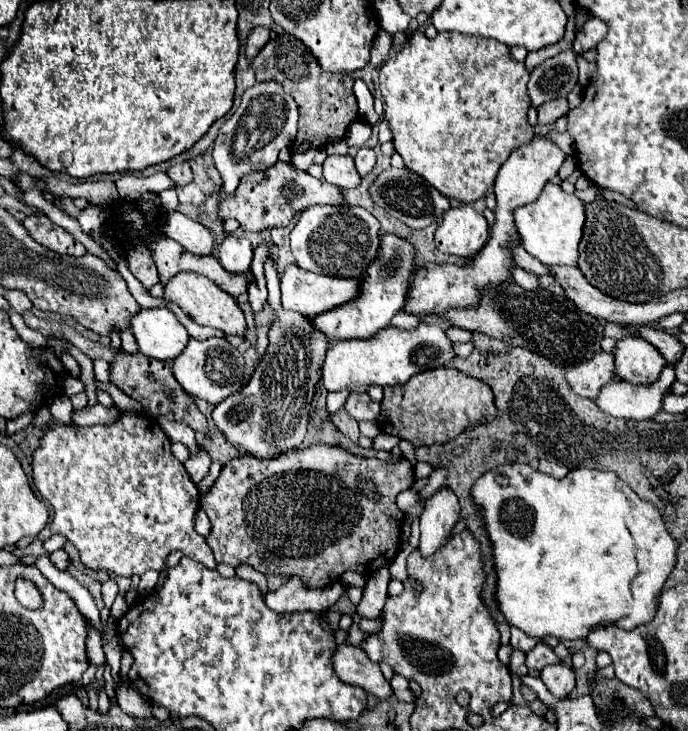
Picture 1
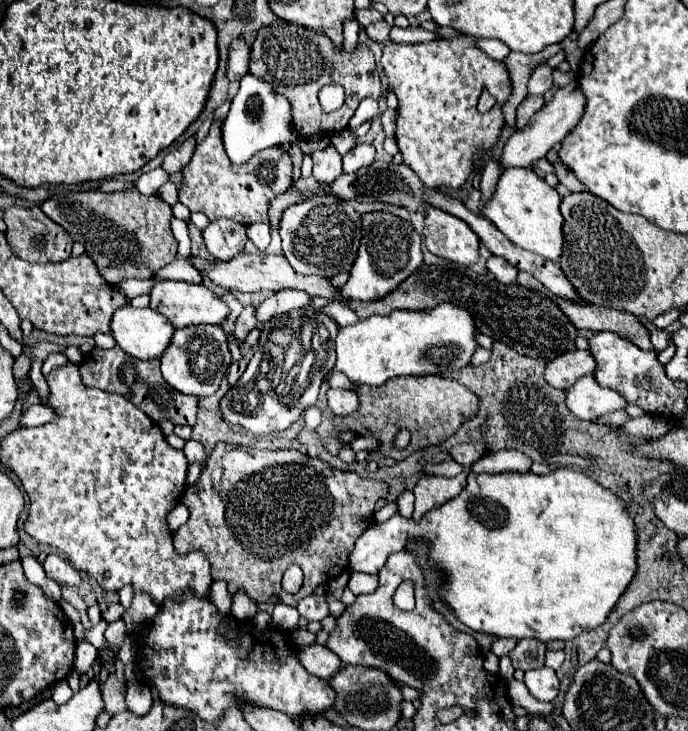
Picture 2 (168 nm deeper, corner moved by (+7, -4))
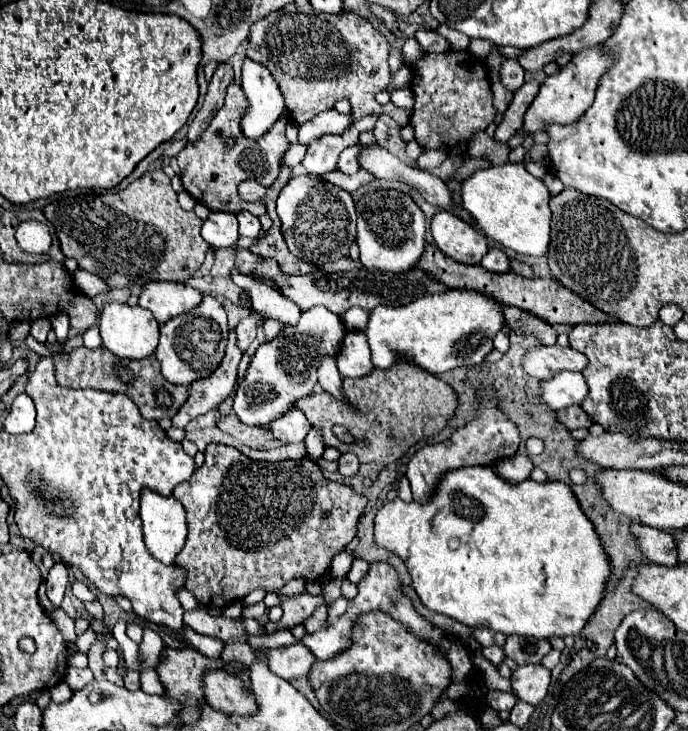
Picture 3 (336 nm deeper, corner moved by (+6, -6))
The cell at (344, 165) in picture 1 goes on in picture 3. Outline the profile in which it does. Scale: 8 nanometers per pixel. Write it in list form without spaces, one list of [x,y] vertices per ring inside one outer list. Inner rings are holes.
[[[370,114],[366,118],[360,118],[356,122],[356,126],[352,126],[344,134],[338,134],[338,136],[326,134],[326,136],[320,136],[314,142],[310,142],[306,156],[302,160],[302,166],[306,168],[306,172],[314,174],[314,176],[322,176],[326,172],[336,170],[336,160],[338,160],[340,152],[348,146],[354,146],[358,142],[358,134],[362,130],[374,128],[376,120],[378,120],[378,116]]]

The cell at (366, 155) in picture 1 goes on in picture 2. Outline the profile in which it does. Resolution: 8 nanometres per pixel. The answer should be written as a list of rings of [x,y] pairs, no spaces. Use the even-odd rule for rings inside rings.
[[[357,144],[343,156],[343,172],[353,174],[363,166],[369,166],[375,158],[375,148],[371,144]]]

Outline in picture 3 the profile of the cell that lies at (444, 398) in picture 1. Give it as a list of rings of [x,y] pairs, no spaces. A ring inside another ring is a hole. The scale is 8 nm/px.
[[[400,362],[392,366],[392,370],[374,370],[366,378],[342,378],[342,384],[346,400],[354,404],[358,412],[352,412],[348,402],[342,404],[328,392],[312,392],[300,398],[296,408],[306,414],[312,428],[322,432],[326,446],[336,448],[340,454],[352,452],[360,462],[398,462],[418,440],[438,434],[458,406],[456,392],[446,382],[408,362]],[[334,424],[346,426],[354,436],[354,444],[346,446],[340,442],[332,434]]]

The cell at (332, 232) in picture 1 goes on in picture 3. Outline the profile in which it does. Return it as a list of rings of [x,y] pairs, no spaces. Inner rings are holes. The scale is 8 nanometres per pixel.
[[[292,176],[280,190],[276,212],[290,252],[300,260],[314,262],[316,266],[348,256],[348,246],[356,240],[356,210],[352,196],[346,190],[340,190],[340,186],[320,182],[320,176]]]

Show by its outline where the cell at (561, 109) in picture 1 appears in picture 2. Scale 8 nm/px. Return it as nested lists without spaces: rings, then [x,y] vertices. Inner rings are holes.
[[[527,96],[521,106],[517,108],[517,126],[527,126],[531,116],[535,116],[535,112],[539,112],[539,108],[543,108],[545,100],[541,96]]]

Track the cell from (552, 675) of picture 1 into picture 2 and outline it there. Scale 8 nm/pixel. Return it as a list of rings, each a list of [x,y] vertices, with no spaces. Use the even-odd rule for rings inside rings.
[[[539,668],[539,670],[527,670],[525,672],[525,684],[529,692],[543,702],[553,702],[559,694],[559,678],[555,670],[551,668]]]

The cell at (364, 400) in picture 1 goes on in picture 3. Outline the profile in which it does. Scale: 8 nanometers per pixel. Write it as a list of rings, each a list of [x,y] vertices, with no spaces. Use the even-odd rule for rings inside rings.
[[[332,356],[320,358],[316,370],[318,370],[318,382],[320,382],[320,386],[326,392],[330,392],[334,398],[346,400],[344,394],[342,394],[342,378],[340,378],[340,372],[336,370],[336,358],[332,358]]]

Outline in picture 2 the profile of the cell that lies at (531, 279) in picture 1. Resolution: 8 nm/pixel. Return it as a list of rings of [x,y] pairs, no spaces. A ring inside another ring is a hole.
[[[491,256],[487,262],[487,268],[495,276],[495,280],[499,280],[503,284],[513,284],[517,280],[517,274],[519,274],[517,268],[513,268],[507,260],[503,260],[499,256]]]

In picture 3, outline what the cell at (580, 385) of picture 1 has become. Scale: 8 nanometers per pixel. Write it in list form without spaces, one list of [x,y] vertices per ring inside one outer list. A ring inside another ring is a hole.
[[[558,344],[530,348],[522,360],[522,368],[538,380],[552,378],[552,374],[560,370],[582,372],[586,364],[588,364],[588,358],[584,354],[580,354],[578,350],[572,350],[570,346],[562,348]]]

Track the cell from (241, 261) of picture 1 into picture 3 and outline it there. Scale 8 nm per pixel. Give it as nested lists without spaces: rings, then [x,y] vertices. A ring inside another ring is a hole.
[[[210,212],[202,226],[202,238],[214,248],[234,248],[238,240],[238,220],[236,214]]]

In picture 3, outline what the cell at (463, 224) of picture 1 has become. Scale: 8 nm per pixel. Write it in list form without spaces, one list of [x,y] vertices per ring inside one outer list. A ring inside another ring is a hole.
[[[440,210],[432,218],[430,230],[434,244],[456,262],[478,264],[488,252],[488,238],[448,210]]]

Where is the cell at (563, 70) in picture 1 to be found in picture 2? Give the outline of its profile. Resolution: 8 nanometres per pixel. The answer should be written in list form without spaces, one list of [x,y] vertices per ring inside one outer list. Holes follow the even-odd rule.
[[[547,64],[537,66],[529,78],[529,94],[545,96],[545,92],[549,92],[551,88],[553,88],[553,68]]]

